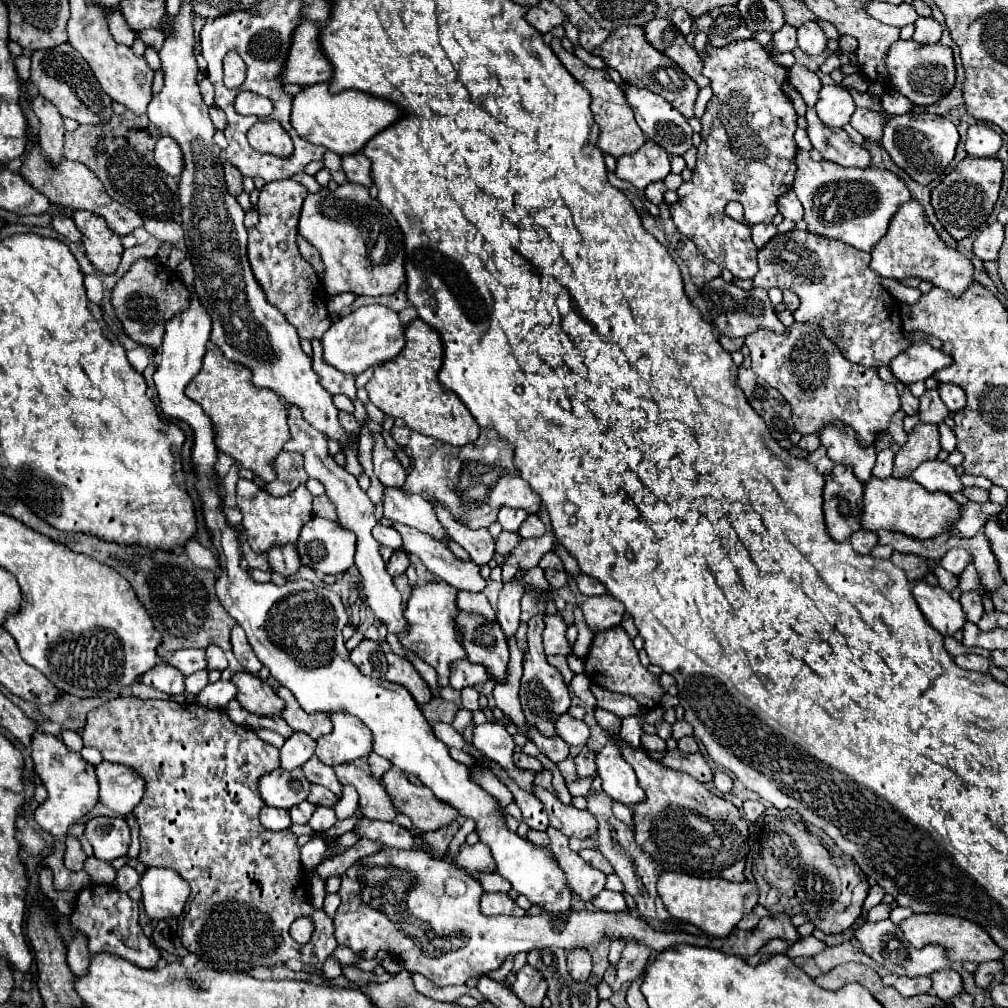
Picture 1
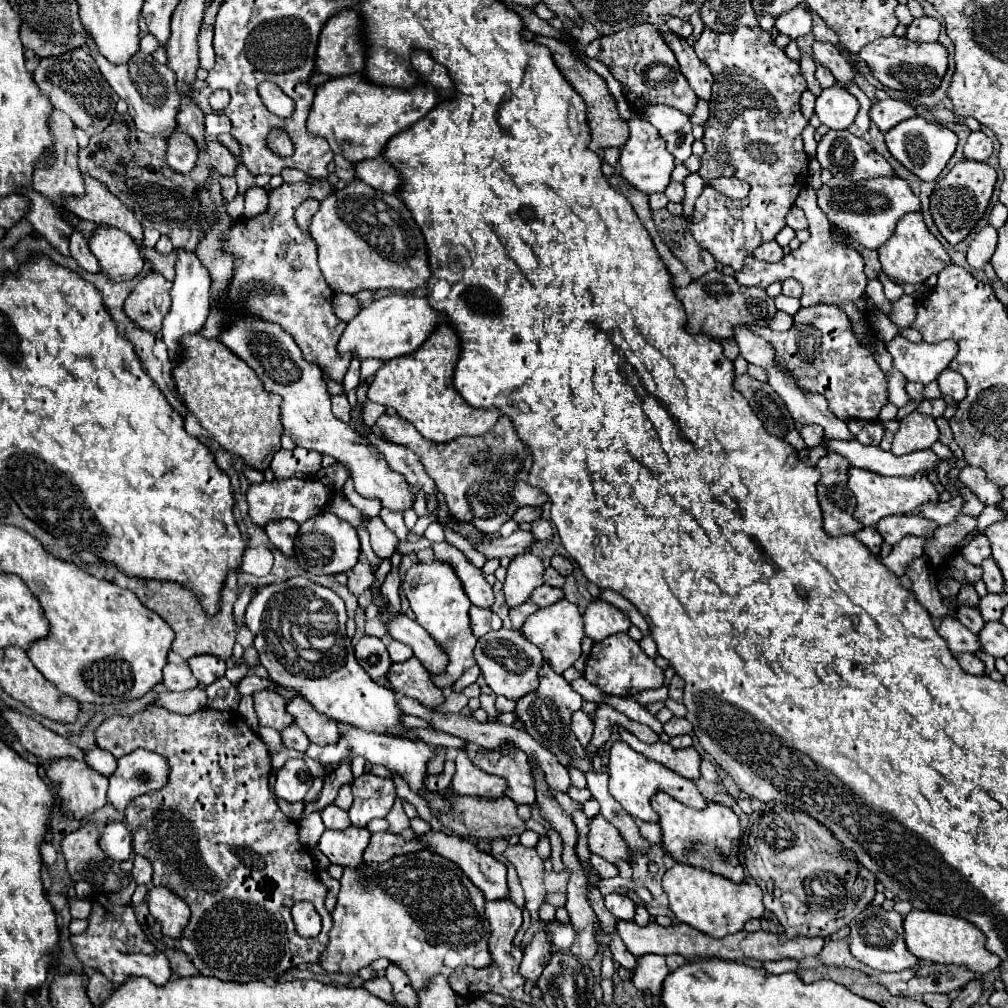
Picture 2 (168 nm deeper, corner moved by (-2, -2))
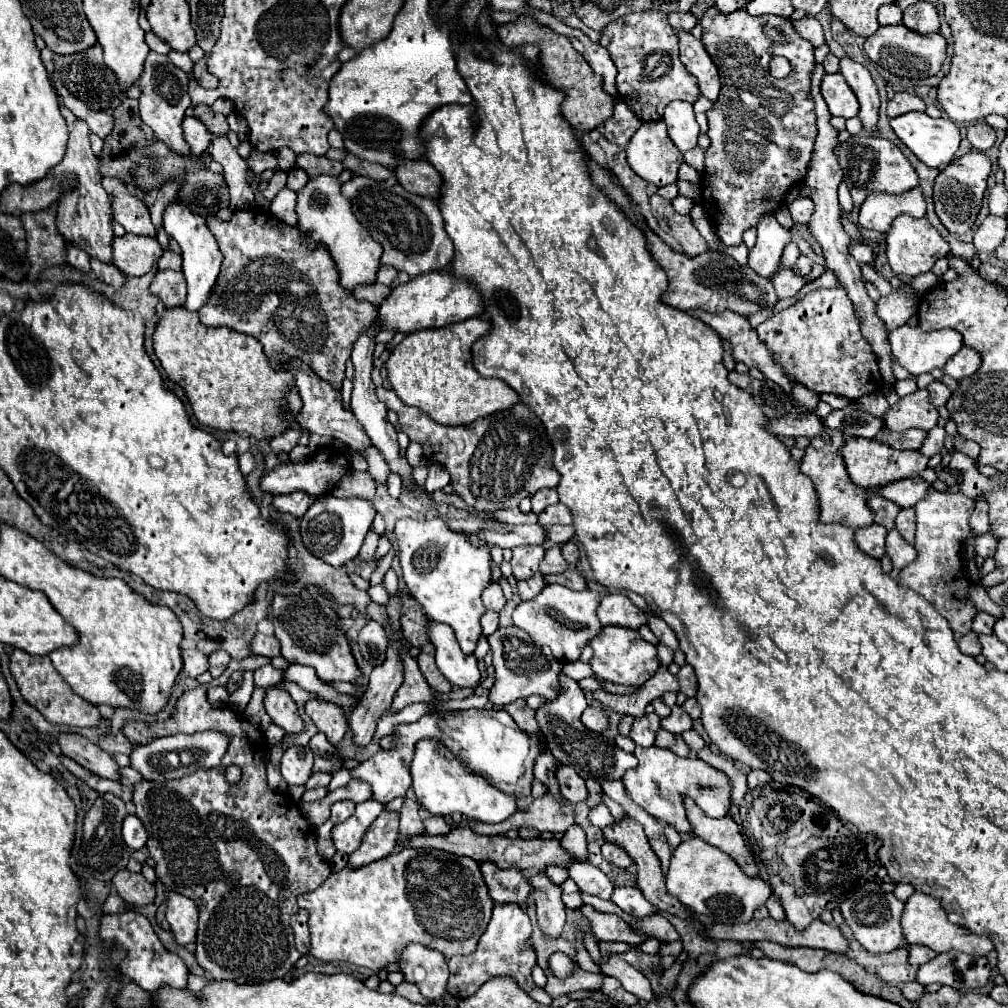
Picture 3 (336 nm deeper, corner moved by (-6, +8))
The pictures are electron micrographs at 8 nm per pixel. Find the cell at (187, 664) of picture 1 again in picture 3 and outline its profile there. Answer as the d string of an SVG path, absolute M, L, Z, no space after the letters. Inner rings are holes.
M215 651L215 653L211 653L211 655L209 655L209 673L211 673L213 677L219 677L219 675L227 669L229 661L231 661L231 657L229 657L225 651Z

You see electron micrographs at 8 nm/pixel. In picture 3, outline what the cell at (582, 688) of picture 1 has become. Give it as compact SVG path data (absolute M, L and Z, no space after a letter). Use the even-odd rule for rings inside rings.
M661 729L661 735L657 735L657 741L655 741L657 747L663 747L663 749L671 749L673 753L677 753L679 757L687 757L691 753L689 745L683 741L681 735L673 735L665 729Z

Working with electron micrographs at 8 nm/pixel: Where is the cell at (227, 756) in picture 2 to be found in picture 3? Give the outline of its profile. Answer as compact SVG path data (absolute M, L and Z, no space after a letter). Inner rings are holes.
M197 687L197 689L191 689L191 691L185 691L177 703L175 703L175 709L171 713L171 717L163 723L145 723L145 721L125 721L123 725L123 735L131 741L131 743L147 743L147 741L153 741L155 737L163 737L165 733L197 733L197 731L223 731L231 743L227 747L227 755L223 755L221 759L221 765L217 767L211 767L211 769L199 769L187 777L181 777L181 779L173 779L173 781L163 781L163 783L153 783L153 781L139 781L133 785L133 803L137 807L135 815L141 819L143 827L147 829L149 833L149 839L147 839L147 849L149 849L149 855L155 859L157 863L157 879L163 883L163 885L175 885L175 889L187 897L191 897L197 907L199 907L199 929L197 929L197 951L195 951L195 957L197 957L197 963L209 971L213 975L213 979L231 979L231 981L237 981L237 983L263 983L263 981L271 981L271 979L277 979L277 977L285 977L295 961L299 957L303 957L307 951L309 951L309 927L307 927L307 911L303 911L301 907L297 907L297 895L299 893L307 893L307 891L315 891L315 887L319 887L329 875L331 875L331 867L319 857L317 849L315 849L315 839L317 839L317 833L315 833L315 827L311 827L311 823L305 819L305 815L301 813L299 809L299 803L295 803L295 799L287 793L277 793L269 787L267 783L267 769L265 769L265 755L267 755L267 743L263 739L263 733L257 729L257 727L251 727L251 723L247 723L247 719L243 719L243 713L235 711L233 707L229 705L223 705L223 707L213 707L209 701L207 701L207 695L205 695L205 687ZM229 765L239 765L241 767L241 781L239 783L229 783L225 779L225 769Z

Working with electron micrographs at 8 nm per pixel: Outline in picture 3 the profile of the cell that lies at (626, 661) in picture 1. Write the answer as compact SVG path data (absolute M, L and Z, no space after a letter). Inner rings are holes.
M603 627L603 631L599 631L599 635L591 641L591 647L593 647L593 657L589 661L591 669L599 679L609 683L639 687L659 669L655 645L641 639L637 631L625 627Z

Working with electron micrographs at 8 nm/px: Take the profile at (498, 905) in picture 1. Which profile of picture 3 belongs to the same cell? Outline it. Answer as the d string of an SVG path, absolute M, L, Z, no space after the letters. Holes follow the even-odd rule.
M499 903L493 907L493 917L489 921L489 927L485 929L483 937L479 939L477 951L471 955L455 955L449 959L449 983L447 989L453 997L465 999L469 995L473 995L483 983L487 983L493 977L509 977L515 983L519 983L519 987L523 987L523 991L527 991L529 997L533 997L535 1001L539 1001L541 1005L549 1005L551 997L533 983L531 979L531 969L535 967L537 959L535 953L525 945L527 935L531 935L531 921L527 911L523 911L521 907L515 907L515 903Z

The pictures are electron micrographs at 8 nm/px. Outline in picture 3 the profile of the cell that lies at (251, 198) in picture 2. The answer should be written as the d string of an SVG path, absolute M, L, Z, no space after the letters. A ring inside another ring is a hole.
M275 171L275 175L271 177L271 181L267 183L267 189L263 191L263 197L265 197L267 201L273 201L275 195L285 187L285 179L287 179L287 173L283 173L283 171Z

